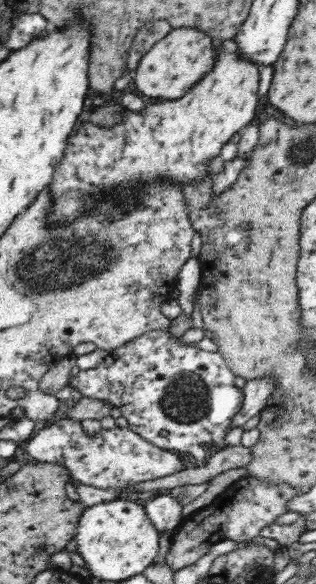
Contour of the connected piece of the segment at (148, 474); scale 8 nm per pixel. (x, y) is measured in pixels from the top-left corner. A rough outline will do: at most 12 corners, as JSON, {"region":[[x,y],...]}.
{"region":[[60,419],[25,446],[69,478],[121,492],[185,468],[128,427]]}

